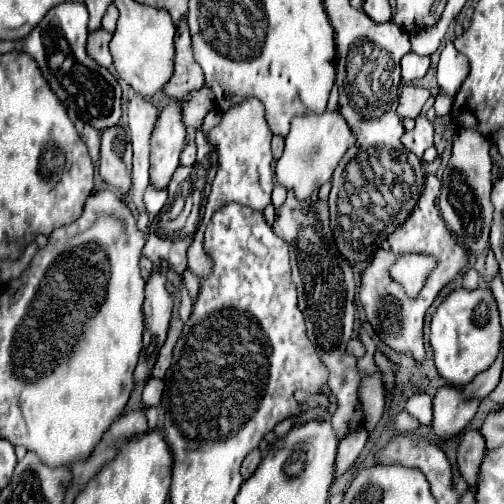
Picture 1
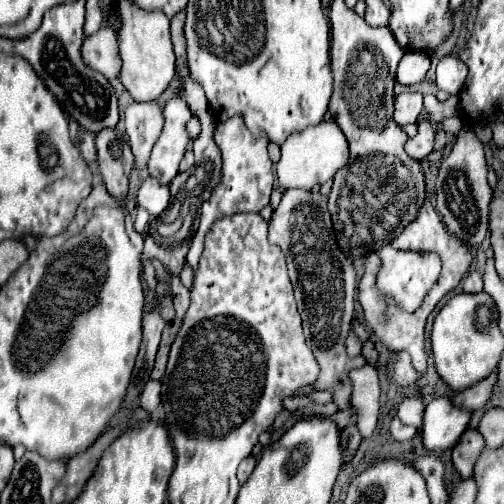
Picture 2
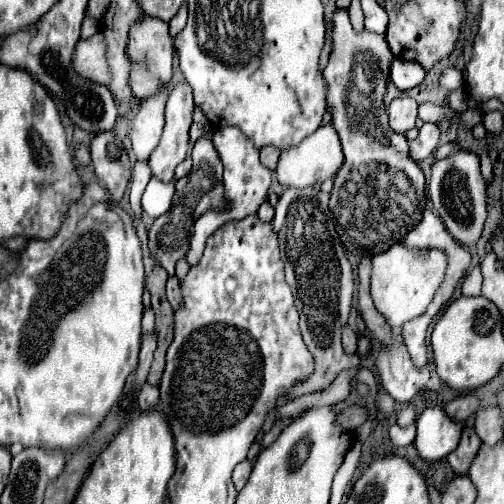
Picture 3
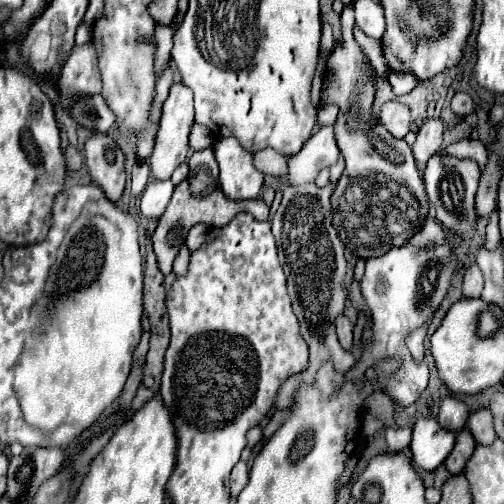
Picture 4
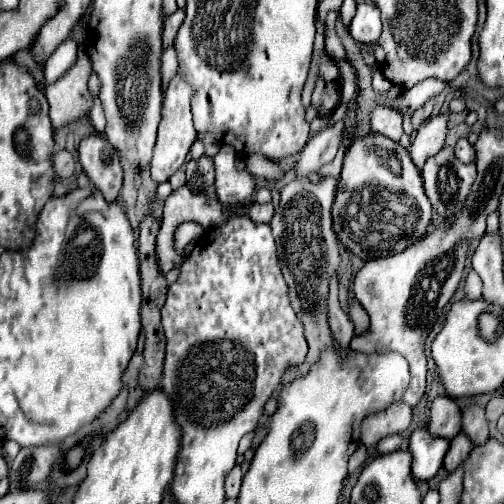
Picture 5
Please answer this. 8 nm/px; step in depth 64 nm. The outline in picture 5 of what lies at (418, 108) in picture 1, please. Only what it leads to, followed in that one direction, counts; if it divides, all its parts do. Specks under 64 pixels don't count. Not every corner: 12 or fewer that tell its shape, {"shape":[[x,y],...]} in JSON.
{"shape":[[378,106],[370,132],[398,142],[404,134],[400,114]]}

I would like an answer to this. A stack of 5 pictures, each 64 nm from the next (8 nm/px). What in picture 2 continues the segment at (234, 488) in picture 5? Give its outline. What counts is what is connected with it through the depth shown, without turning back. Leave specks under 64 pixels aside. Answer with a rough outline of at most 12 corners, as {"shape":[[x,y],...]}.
{"shape":[[244,458],[236,474],[240,484],[250,478],[256,460]]}

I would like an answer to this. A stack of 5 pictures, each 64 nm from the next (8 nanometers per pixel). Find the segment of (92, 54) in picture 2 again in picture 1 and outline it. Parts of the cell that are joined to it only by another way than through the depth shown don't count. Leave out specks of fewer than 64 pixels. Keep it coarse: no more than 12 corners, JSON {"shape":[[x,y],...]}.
{"shape":[[90,32],[86,52],[96,64],[112,68],[112,32]]}

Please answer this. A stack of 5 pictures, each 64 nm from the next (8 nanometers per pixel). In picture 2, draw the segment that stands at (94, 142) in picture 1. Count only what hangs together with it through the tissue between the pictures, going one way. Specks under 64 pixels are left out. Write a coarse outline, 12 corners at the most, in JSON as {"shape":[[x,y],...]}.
{"shape":[[82,134],[80,154],[88,164],[96,162],[94,134]]}

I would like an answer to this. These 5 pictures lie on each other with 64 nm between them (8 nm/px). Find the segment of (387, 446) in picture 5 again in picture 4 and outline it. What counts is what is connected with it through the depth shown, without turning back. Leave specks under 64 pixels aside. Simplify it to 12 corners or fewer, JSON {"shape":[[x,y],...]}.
{"shape":[[408,426],[386,430],[388,452],[408,448],[412,430]]}

